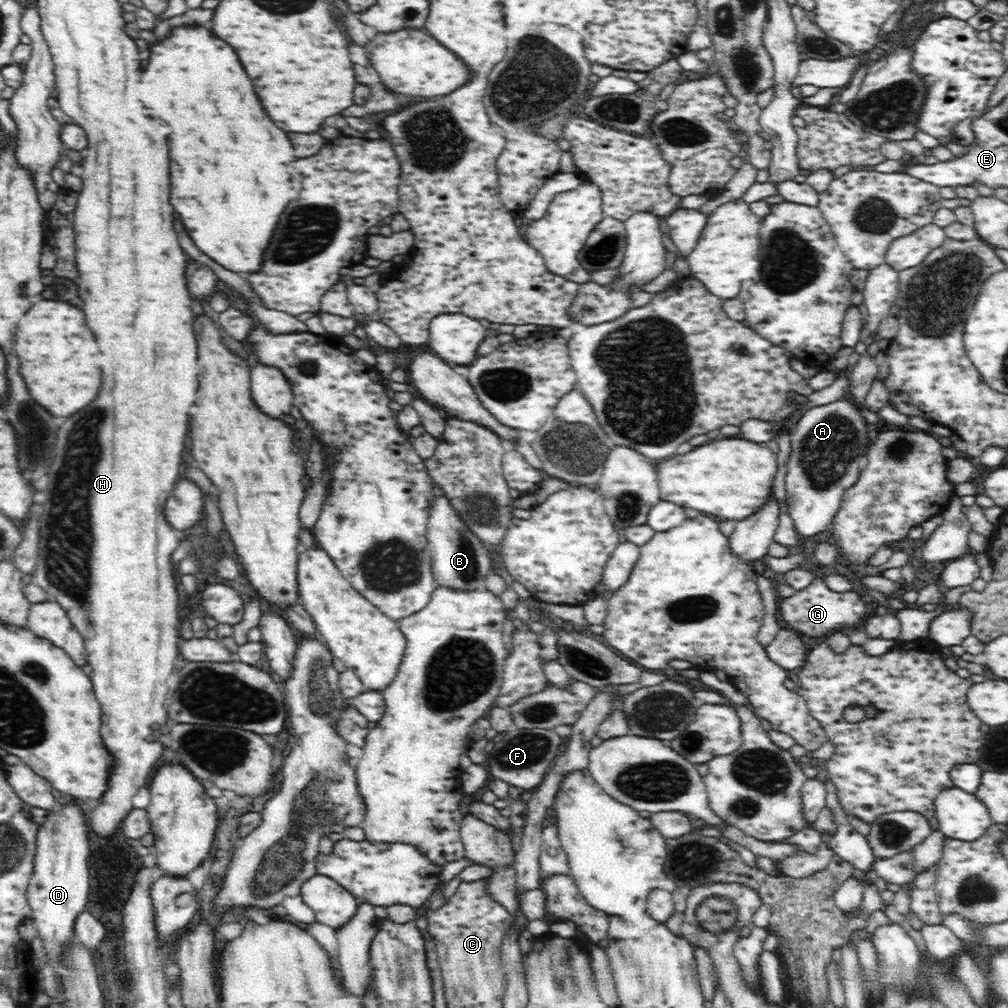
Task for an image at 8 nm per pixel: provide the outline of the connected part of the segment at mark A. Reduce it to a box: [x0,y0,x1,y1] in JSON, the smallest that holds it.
[786,394,870,538]

